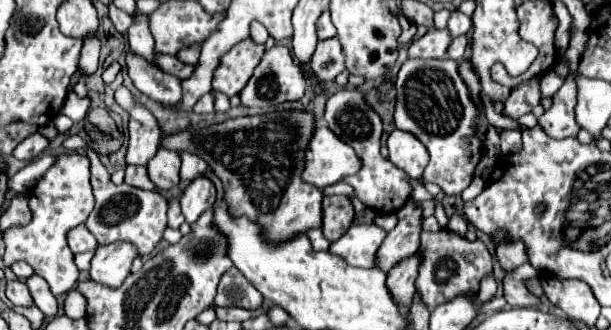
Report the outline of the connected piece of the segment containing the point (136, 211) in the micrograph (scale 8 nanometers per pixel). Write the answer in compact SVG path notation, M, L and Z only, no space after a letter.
M78 135L68 137L63 142L63 146L69 151L75 150L75 148L85 148L86 154L92 162L92 186L94 186L96 206L86 220L86 228L94 234L98 244L130 240L132 244L136 244L140 248L140 256L150 254L154 250L154 246L162 240L162 232L166 228L166 210L168 210L166 198L158 192L136 190L134 186L128 186L128 184L122 184L122 186L112 184L110 174L106 172L106 168L102 166L102 162L96 156L96 150Z

